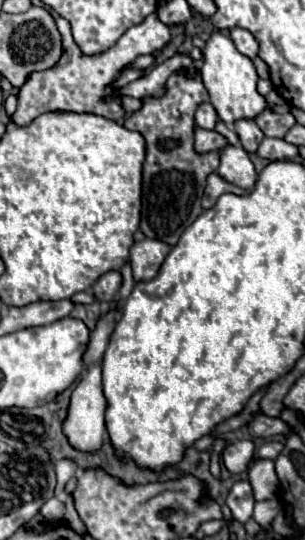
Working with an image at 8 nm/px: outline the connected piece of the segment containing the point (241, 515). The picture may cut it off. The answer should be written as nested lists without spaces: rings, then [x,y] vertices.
[[[240,479],[234,483],[234,487],[228,493],[226,499],[232,517],[240,523],[246,523],[252,517],[252,505],[254,505],[254,497],[252,497],[252,485],[248,479]]]

